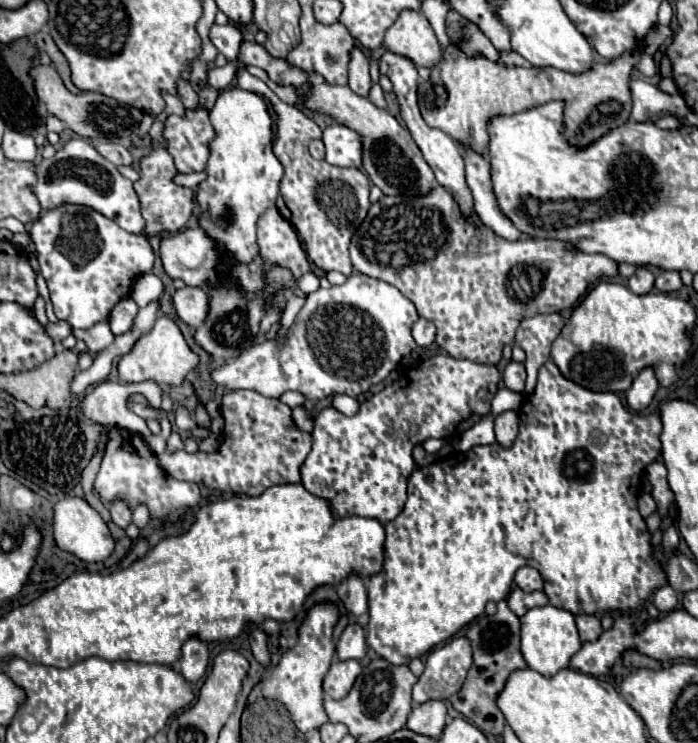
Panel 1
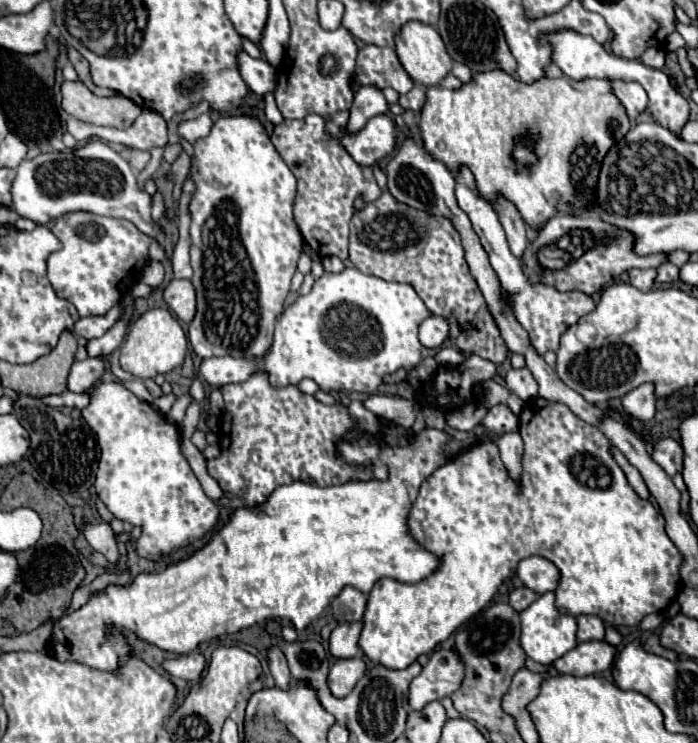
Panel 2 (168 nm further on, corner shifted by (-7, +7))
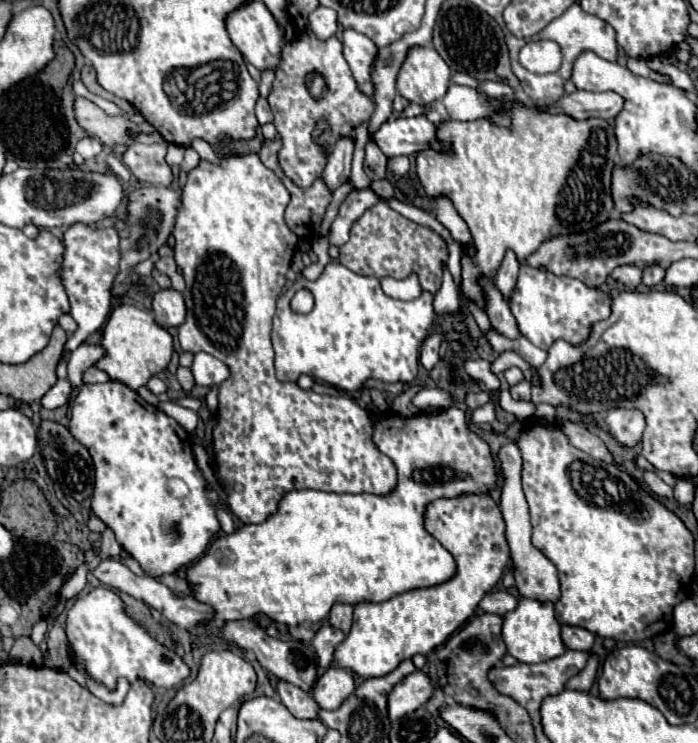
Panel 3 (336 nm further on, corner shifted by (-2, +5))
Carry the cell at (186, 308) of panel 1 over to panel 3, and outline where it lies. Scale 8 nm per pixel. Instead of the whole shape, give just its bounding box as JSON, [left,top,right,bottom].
[153,289,185,327]

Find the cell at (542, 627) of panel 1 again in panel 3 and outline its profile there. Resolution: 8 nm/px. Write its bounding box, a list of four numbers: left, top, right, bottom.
[501,597,565,663]

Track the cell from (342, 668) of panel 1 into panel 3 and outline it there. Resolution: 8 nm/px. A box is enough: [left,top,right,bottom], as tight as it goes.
[313,667,353,711]

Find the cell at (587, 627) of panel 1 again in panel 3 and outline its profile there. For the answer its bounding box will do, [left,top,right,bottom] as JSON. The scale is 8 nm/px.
[561,625,595,651]

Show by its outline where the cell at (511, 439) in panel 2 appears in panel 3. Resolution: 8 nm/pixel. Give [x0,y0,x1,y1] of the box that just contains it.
[499,443,559,601]

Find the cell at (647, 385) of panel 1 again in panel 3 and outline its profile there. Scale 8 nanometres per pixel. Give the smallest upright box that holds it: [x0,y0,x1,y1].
[605,409,645,449]

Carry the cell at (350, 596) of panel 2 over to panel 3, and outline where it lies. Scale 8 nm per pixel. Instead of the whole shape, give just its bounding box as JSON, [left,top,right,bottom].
[329,605,353,633]

